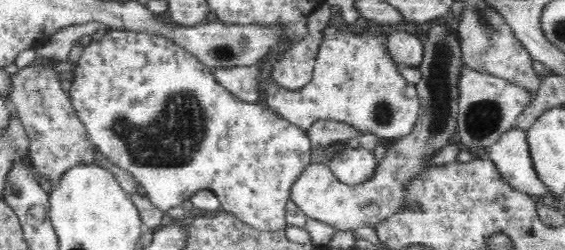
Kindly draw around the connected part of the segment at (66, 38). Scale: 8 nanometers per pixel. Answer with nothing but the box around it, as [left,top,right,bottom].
[36,21,109,62]

